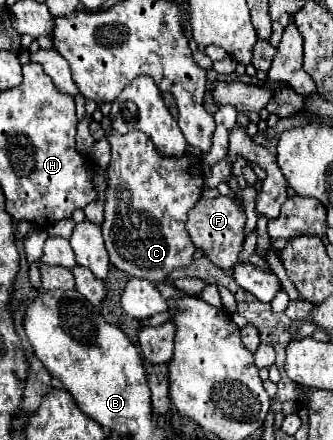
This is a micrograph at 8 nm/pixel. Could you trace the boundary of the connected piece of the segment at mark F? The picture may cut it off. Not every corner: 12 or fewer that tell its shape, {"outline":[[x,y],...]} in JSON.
{"outline":[[229,196],[201,198],[187,230],[229,270],[245,240],[245,210]]}

